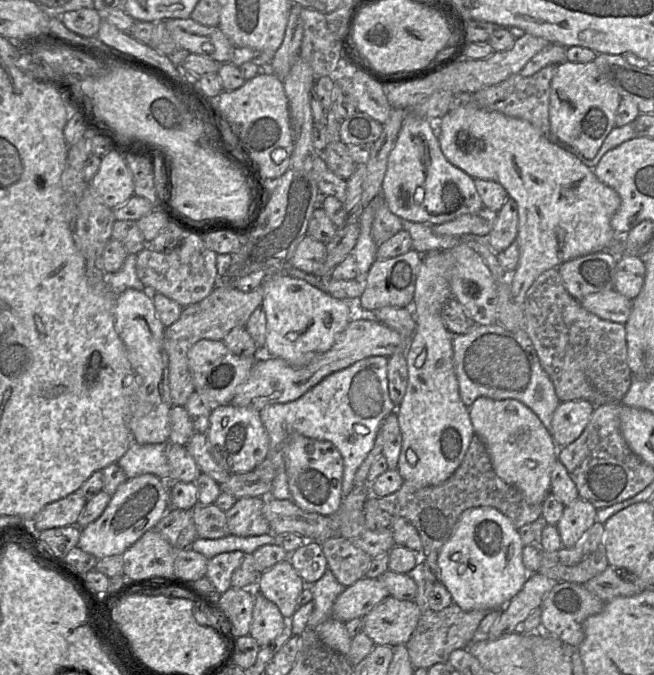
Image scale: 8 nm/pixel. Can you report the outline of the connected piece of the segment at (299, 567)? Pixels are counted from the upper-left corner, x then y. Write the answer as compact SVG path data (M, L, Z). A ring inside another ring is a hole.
M305 541L288 557L306 585L312 585L318 581L327 569L327 560L320 542Z

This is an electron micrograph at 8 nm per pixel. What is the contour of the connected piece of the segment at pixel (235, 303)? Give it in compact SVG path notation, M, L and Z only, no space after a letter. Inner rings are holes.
M216 286L202 301L183 307L177 321L164 331L164 348L169 361L169 386L173 405L184 406L190 395L195 391L188 363L188 351L202 339L223 340L235 327L245 327L251 314L263 302L262 286L245 293L237 288Z

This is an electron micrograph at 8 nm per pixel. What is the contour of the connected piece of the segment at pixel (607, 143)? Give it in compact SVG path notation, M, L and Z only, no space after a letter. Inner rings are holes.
M633 122L621 127L615 126L603 141L596 156L592 159L587 159L576 148L572 147L567 143L560 141L552 133L547 134L547 138L550 142L570 152L571 154L576 156L583 164L585 164L587 167L592 169L594 169L594 167L599 163L599 161L601 160L601 158L604 156L606 152L634 137L635 137L635 131L634 131Z

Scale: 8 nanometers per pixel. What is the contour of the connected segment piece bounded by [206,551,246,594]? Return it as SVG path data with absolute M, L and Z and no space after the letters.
M231 551L220 553L208 560L206 577L218 592L222 594L231 587L232 574L245 556L241 551Z

